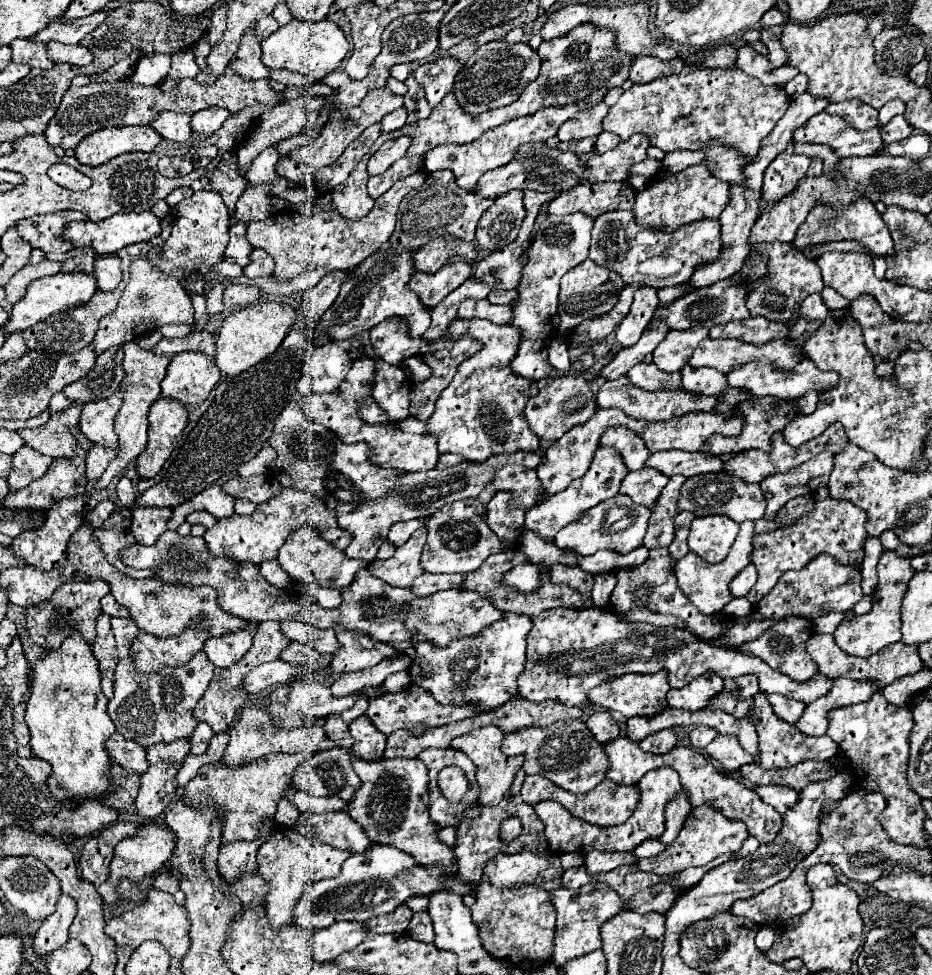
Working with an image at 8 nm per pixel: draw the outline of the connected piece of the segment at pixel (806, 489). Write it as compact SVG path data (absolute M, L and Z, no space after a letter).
M825 451L817 454L815 458L807 460L803 466L797 466L795 470L789 470L785 474L767 476L761 482L761 490L767 500L764 518L775 518L775 514L791 498L797 498L801 494L813 494L815 486L819 486L819 482L827 482L833 468L834 454Z

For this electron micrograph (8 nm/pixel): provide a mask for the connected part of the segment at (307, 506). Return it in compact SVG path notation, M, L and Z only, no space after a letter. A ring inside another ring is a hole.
M283 487L283 490L275 498L259 504L251 516L233 514L229 518L217 520L217 524L213 528L205 530L203 538L207 540L209 552L215 556L227 556L227 558L233 556L233 560L237 560L237 562L251 560L253 564L261 564L265 560L277 558L277 550L285 542L287 534L291 534L291 530L297 530L303 526L317 526L321 530L323 538L327 538L329 542L331 542L329 534L335 532L332 544L341 551L345 551L351 542L349 532L337 526L335 512L327 510L327 506L321 498L315 498L309 492L293 490L291 487Z

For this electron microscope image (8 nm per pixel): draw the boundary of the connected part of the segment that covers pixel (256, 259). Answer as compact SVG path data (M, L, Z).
M253 250L251 252L251 262L249 266L243 270L243 274L247 278L259 278L259 276L271 276L275 268L273 258L265 252L265 250Z

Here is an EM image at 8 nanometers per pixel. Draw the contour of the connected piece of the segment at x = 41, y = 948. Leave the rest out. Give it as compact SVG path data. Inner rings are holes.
M61 896L57 910L43 920L33 938L33 950L37 956L47 956L69 940L69 926L75 918L75 902L69 896Z

